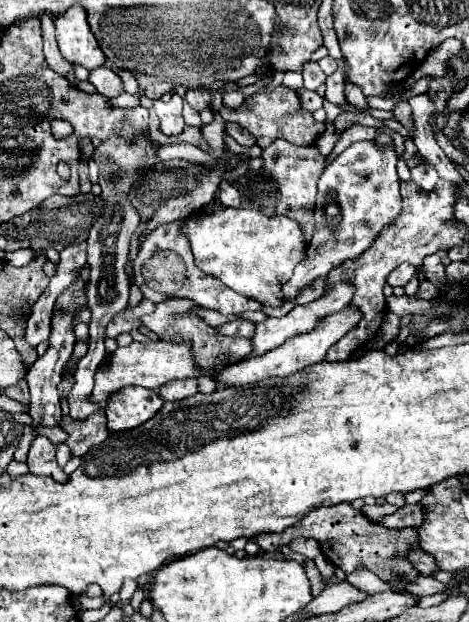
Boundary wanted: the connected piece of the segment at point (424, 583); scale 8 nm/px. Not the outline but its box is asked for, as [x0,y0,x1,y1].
[406,574,448,596]

